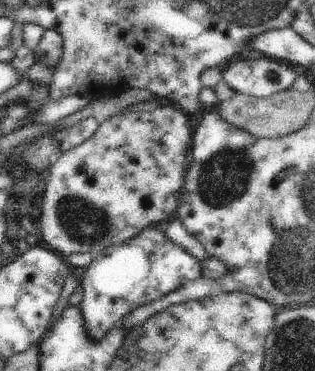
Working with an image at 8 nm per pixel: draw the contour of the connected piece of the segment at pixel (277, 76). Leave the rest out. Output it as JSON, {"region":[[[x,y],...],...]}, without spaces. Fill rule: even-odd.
{"region":[[[258,55],[258,60],[233,60],[223,72],[223,80],[235,92],[267,97],[292,87],[299,74],[296,68]]]}

